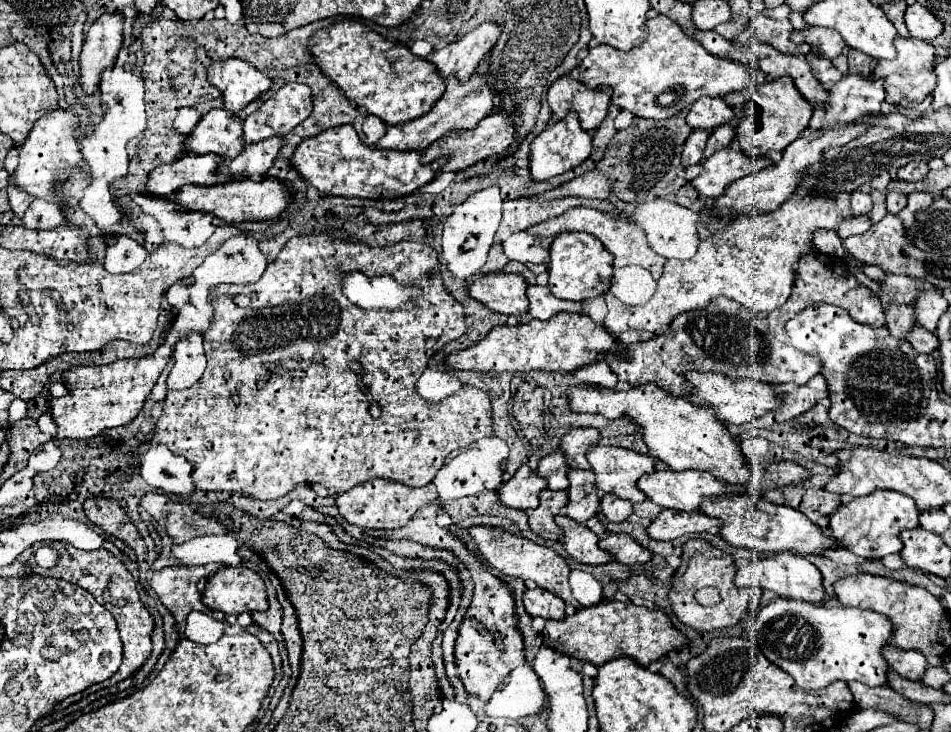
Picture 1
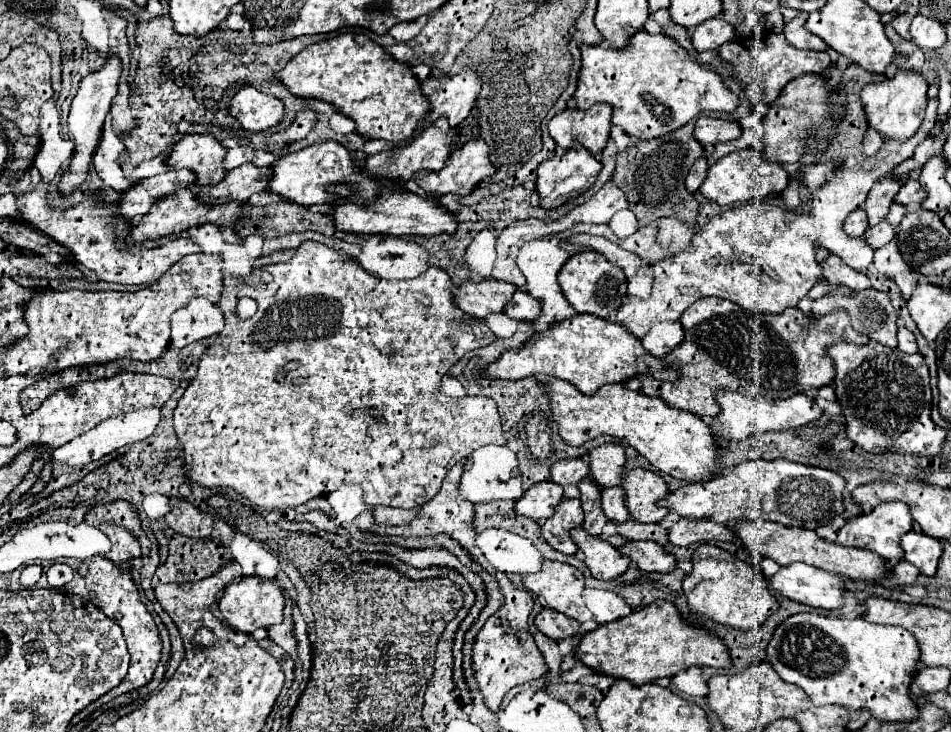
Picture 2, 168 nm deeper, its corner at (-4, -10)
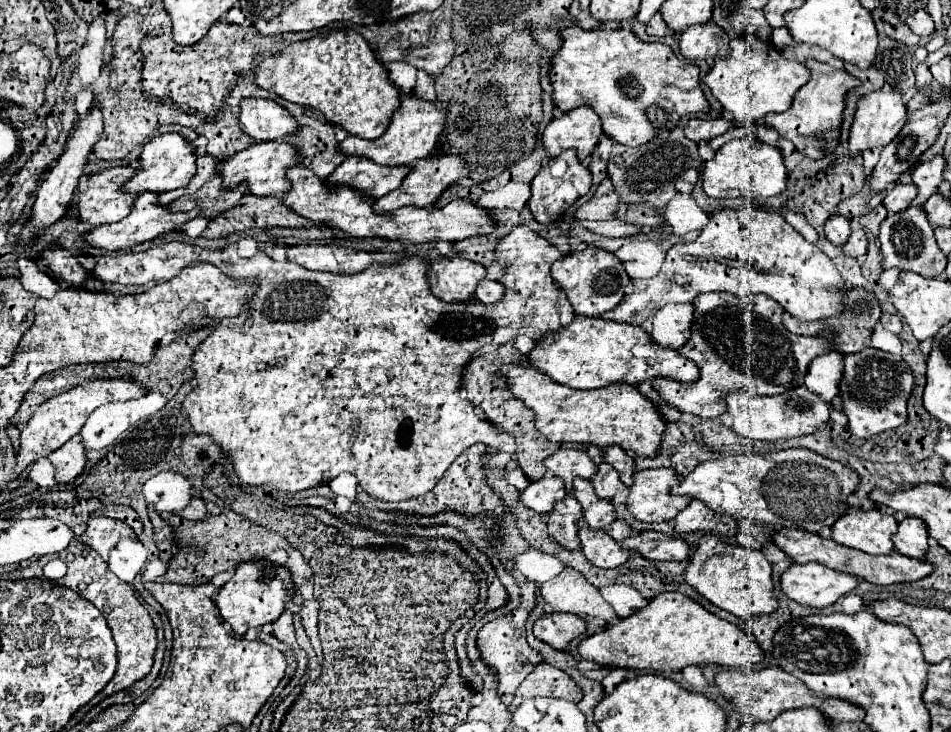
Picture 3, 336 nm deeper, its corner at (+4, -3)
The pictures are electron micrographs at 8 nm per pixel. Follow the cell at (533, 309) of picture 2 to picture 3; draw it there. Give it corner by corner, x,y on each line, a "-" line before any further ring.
480,280
476,286
476,292
474,292
476,300
480,300
484,304
498,302
498,298
502,298
502,294
504,294
504,286
494,280

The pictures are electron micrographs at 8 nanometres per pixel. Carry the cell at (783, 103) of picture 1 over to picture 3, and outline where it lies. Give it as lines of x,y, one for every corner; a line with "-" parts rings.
806,60
804,62
810,70
810,80
808,84
804,84
796,96
794,102
790,106
790,110
782,112
782,114
768,114
766,122
778,130
778,134
786,140
790,140
796,150
804,152
808,158
824,158
826,154
832,154
838,146
840,140
840,126
844,120
844,96
852,90
858,88
860,82
858,78
850,76
846,70
836,70
830,64
822,64
816,60

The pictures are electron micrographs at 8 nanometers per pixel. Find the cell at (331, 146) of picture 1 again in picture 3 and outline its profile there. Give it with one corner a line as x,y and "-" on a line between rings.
260,142
260,144
252,144
246,150
236,152
234,156
226,158
222,162
222,168
218,168
216,174
222,178
222,188
228,188
228,190
246,182
250,194
282,196
286,194
286,190
290,190
290,182
286,182
284,174
286,174
286,168
298,164
296,156
298,152
292,150
292,146
286,142

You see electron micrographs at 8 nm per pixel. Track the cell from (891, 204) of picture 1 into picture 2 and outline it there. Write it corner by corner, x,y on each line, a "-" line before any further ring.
882,221
878,227
868,227
864,235
866,235
866,241
870,241
870,245
874,249
880,249
880,247
888,245
896,237
896,231
894,231
894,227
890,223

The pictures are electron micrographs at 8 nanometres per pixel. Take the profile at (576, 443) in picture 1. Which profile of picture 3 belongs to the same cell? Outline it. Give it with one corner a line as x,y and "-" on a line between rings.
612,446
612,448
604,450
604,458
606,458
606,462
610,462
618,470
620,480
630,488
634,484
632,476
634,476
634,470
636,470
634,456
630,456
626,450
622,450
618,446

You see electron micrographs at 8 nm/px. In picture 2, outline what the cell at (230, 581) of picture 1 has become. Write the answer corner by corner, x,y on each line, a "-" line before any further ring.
242,577
238,583
226,585
222,597
220,597
220,613
224,621
242,631
242,633
252,633
258,627
268,629
270,625
276,625
282,621
282,609
284,609
284,595
278,585
274,585
270,579
262,577

